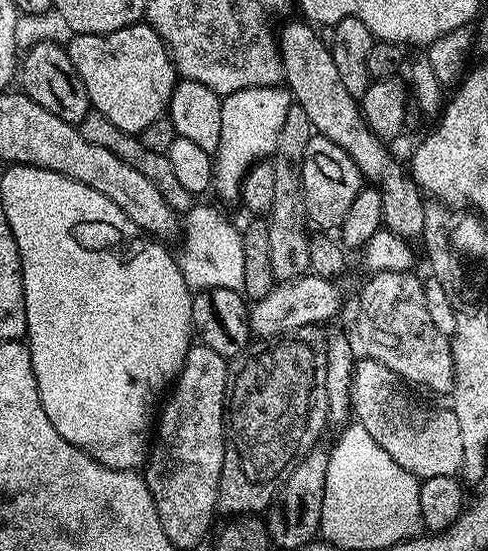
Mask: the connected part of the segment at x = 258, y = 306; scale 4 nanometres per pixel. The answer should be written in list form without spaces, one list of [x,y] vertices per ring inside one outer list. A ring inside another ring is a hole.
[[[308,272],[293,282],[276,284],[265,297],[254,299],[250,307],[252,335],[259,340],[270,340],[297,328],[327,323],[343,306],[343,294],[335,285],[332,279],[314,272]]]

